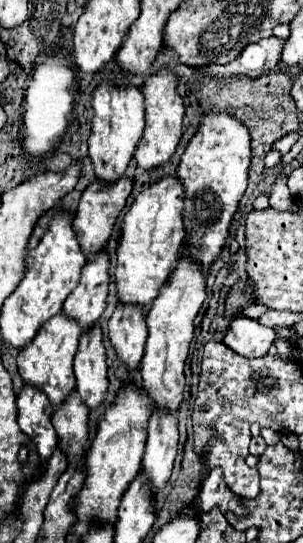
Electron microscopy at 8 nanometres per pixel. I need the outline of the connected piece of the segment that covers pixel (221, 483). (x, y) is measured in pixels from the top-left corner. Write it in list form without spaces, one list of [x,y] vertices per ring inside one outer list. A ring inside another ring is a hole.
[[[220,467],[212,469],[202,485],[200,491],[200,507],[202,511],[210,511],[212,507],[220,507],[222,513],[234,511],[234,513],[246,513],[242,509],[240,497],[234,497],[234,493],[228,489],[226,481],[224,481],[224,473]]]

